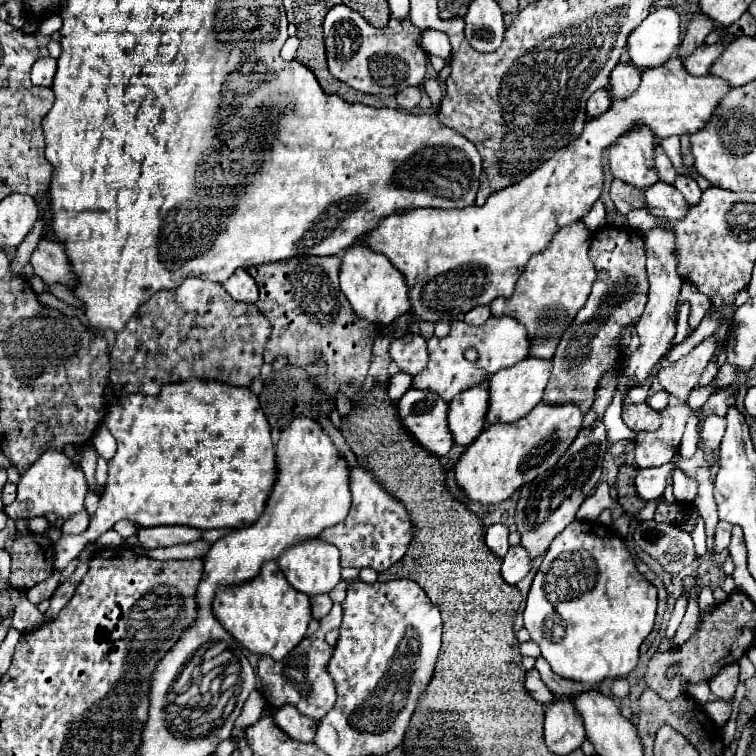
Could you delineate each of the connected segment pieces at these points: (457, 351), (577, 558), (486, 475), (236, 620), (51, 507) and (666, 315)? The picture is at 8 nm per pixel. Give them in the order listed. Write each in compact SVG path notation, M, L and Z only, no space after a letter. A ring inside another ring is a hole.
M490 316L482 326L470 326L462 320L452 322L450 332L444 338L432 336L428 340L428 352L430 352L430 362L424 372L414 376L414 388L420 390L432 390L440 394L446 402L450 402L456 394L468 390L468 386L474 386L476 382L486 380L490 374L496 370L508 368L518 364L520 360L528 358L530 352L530 338L526 328L516 322L512 316ZM468 346L474 346L480 354L478 362L468 362L464 358L464 350Z
M570 522L556 538L554 542L550 544L542 564L540 564L540 570L532 582L532 588L530 588L530 594L528 594L528 600L526 600L526 610L524 610L524 628L530 632L530 638L540 646L542 650L542 658L552 666L552 670L556 674L560 674L562 678L570 678L570 680L576 680L576 682L588 682L588 684L594 684L594 682L604 682L608 678L624 678L638 662L638 650L640 650L640 644L648 638L648 634L652 632L654 628L654 618L656 618L656 586L652 582L648 582L636 568L634 560L632 560L632 554L630 550L626 548L624 540L614 536L612 532L608 530L602 530L598 528L600 524L596 522Z
M540 402L532 414L520 418L520 422L500 422L486 426L482 434L466 448L456 464L458 486L470 500L482 504L498 504L508 500L518 488L532 482L538 474L550 470L558 458L570 448L582 430L584 414L576 404L546 404Z
M272 560L262 564L256 578L238 586L220 586L214 596L212 610L216 620L236 640L240 640L244 648L272 658L284 658L292 648L296 648L306 634L308 622L312 620L308 596L294 590Z
M46 450L18 480L18 498L12 504L4 504L4 512L10 518L34 518L42 512L54 512L62 520L84 508L84 496L88 482L84 478L78 460L68 458L62 450Z
M654 226L646 236L644 236L644 248L646 248L646 258L648 258L648 280L650 280L650 294L648 294L648 304L646 310L640 318L640 322L636 324L636 332L640 336L640 348L636 352L632 352L624 364L622 370L624 374L632 376L640 382L646 380L646 376L650 374L652 366L668 352L674 334L676 334L676 304L678 304L678 296L680 296L680 288L682 288L682 276L678 274L676 268L676 240L672 230L664 230L664 226Z

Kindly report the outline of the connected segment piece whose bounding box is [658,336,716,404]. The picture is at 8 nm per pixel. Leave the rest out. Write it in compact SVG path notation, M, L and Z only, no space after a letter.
M712 336L702 340L694 350L679 359L677 362L670 364L664 362L662 370L658 372L658 380L662 388L670 394L680 398L682 404L688 404L690 392L696 388L700 374L704 372L708 360L716 352L716 346L712 344Z

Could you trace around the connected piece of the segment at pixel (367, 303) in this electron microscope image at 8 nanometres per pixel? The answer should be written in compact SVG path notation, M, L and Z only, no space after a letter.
M356 242L342 256L340 288L342 288L344 296L348 298L348 302L352 304L354 312L360 318L366 318L374 324L386 326L392 320L396 320L398 316L410 312L410 292L408 292L404 274L400 270L396 270L386 256L374 254L362 242Z

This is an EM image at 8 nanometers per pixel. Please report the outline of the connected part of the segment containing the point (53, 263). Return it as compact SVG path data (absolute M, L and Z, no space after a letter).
M42 240L32 254L32 268L46 284L60 284L60 286L76 286L78 278L70 266L64 246L60 242Z

